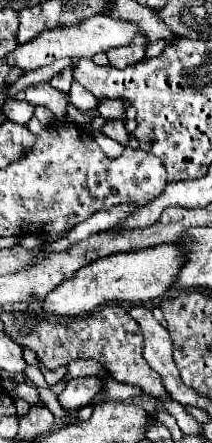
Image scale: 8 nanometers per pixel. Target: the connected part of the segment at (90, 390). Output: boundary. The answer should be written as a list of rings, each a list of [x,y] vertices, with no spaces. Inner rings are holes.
[[[91,376],[91,378],[75,378],[75,380],[69,380],[65,390],[57,396],[61,406],[65,410],[71,410],[71,408],[81,408],[81,406],[87,406],[91,402],[91,398],[101,390],[101,380]]]

